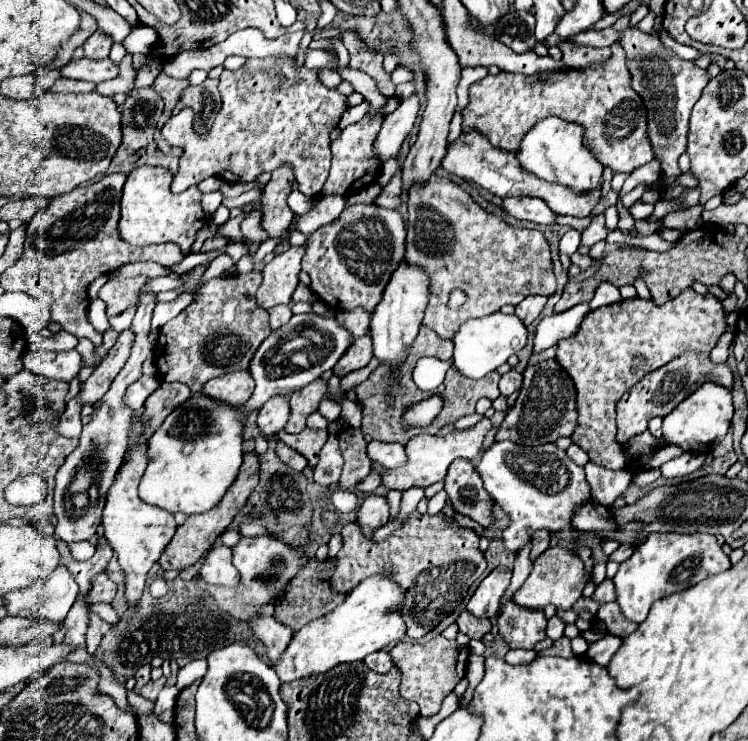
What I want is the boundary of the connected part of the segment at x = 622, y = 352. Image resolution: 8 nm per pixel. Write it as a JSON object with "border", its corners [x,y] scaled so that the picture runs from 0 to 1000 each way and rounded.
{"border":[[[914,390],[888,412],[850,401],[789,420],[770,452],[746,460],[743,476],[743,487],[765,509],[773,528],[770,544],[775,560],[765,595],[789,614],[789,622],[813,633],[834,633],[837,619],[824,595],[824,544],[832,530],[864,503],[896,490],[914,474],[952,474],[971,444],[965,406],[949,395],[933,398],[925,390]]]}

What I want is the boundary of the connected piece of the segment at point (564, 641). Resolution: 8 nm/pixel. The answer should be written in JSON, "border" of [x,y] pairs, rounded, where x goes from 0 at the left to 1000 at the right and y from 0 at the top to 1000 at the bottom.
{"border":[[[754,857],[754,860],[749,860],[746,865],[741,865],[741,870],[738,870],[735,876],[730,876],[727,881],[722,881],[722,884],[746,884],[746,887],[765,887],[767,881],[765,881],[765,873],[762,873],[762,862]]]}

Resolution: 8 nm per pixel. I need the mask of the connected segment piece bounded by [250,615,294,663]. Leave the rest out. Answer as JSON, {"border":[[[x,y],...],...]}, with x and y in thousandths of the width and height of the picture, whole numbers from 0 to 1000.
{"border":[[[348,830],[337,835],[334,846],[340,849],[340,857],[356,870],[356,881],[364,895],[369,895],[377,887],[393,857],[388,846],[374,846],[374,841],[364,830]]]}

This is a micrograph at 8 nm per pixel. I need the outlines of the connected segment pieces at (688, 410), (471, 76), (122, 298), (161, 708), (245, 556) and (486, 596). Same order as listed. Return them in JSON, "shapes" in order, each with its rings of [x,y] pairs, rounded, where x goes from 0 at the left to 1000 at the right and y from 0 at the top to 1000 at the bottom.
{"shapes":[[[[939,517],[928,533],[920,533],[898,557],[888,563],[888,592],[890,598],[909,601],[914,609],[928,611],[949,611],[973,584],[976,568],[979,568],[979,533],[971,522],[963,522],[957,517]]],[[[626,90],[618,96],[618,107],[612,112],[612,147],[626,142],[626,120],[631,112],[647,107],[652,101],[652,90]]],[[[195,374],[179,377],[144,377],[144,382],[134,390],[131,401],[142,409],[142,425],[152,428],[168,420],[168,412],[179,412],[184,406],[184,393],[195,382]]],[[[219,927],[219,930],[214,933],[214,938],[211,938],[211,943],[209,943],[209,951],[206,951],[203,965],[211,970],[214,962],[219,962],[222,957],[230,957],[238,935],[241,935],[241,933],[238,933],[235,927]]],[[[324,725],[316,738],[310,738],[313,765],[321,771],[321,789],[307,799],[307,794],[281,789],[267,781],[265,791],[278,798],[291,818],[320,837],[333,837],[346,827],[350,818],[361,812],[369,803],[377,803],[382,787],[396,779],[396,773],[409,762],[409,746],[393,744],[380,733],[364,725]]],[[[663,765],[636,795],[636,800],[631,803],[628,814],[623,816],[626,825],[636,833],[660,833],[668,816],[668,806],[674,803],[674,798],[682,789],[682,779],[684,771],[674,768],[674,765]]]]}

